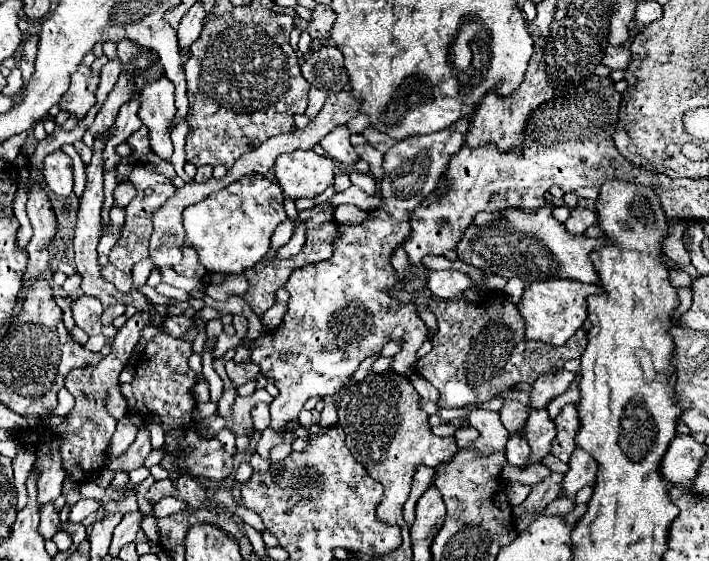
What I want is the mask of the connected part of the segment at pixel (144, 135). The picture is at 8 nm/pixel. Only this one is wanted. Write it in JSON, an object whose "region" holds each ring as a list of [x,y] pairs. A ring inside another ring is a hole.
{"region":[[[142,126],[133,132],[133,134],[125,140],[125,144],[131,146],[131,158],[133,158],[133,162],[137,162],[137,160],[141,160],[143,156],[147,156],[147,154],[151,152],[147,127]]]}

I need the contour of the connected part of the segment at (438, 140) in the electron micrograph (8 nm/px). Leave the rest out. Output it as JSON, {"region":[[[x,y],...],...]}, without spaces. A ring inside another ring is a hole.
{"region":[[[461,118],[455,124],[451,124],[445,130],[423,134],[423,136],[411,136],[403,142],[397,142],[387,154],[385,154],[385,176],[381,182],[381,196],[385,200],[385,206],[369,212],[367,220],[357,226],[343,226],[339,224],[339,236],[335,236],[335,252],[329,260],[307,264],[303,268],[297,268],[287,284],[285,290],[289,292],[287,312],[283,316],[283,322],[265,336],[259,336],[251,342],[251,362],[255,362],[261,368],[261,374],[265,378],[271,378],[279,390],[279,396],[271,402],[271,428],[283,430],[287,422],[295,420],[301,412],[303,404],[309,398],[323,398],[325,394],[335,396],[337,392],[347,386],[357,370],[357,366],[367,358],[395,338],[405,340],[403,350],[393,356],[395,372],[409,374],[417,362],[417,350],[427,340],[427,326],[417,314],[417,306],[413,302],[401,302],[395,300],[391,294],[391,288],[399,282],[395,268],[391,266],[391,254],[395,248],[403,244],[403,238],[409,234],[409,214],[413,208],[421,204],[421,200],[431,194],[441,176],[447,170],[447,164],[455,152],[463,146],[463,136],[467,134],[471,118]]]}

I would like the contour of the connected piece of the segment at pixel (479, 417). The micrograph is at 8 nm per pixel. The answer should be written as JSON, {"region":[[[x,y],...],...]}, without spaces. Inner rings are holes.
{"region":[[[473,410],[467,416],[469,424],[479,430],[479,438],[473,442],[471,448],[475,448],[479,454],[491,454],[505,450],[505,442],[509,440],[509,432],[503,428],[501,418],[497,412],[491,410]]]}

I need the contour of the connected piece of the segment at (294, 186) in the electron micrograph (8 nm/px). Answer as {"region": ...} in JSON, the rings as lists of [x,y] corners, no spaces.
{"region":[[[299,150],[299,152],[291,152],[287,156],[279,156],[279,160],[275,162],[275,178],[279,180],[285,198],[313,198],[317,194],[321,194],[327,186],[333,184],[333,176],[335,176],[335,164],[331,158],[327,156],[319,156],[313,150]]]}

